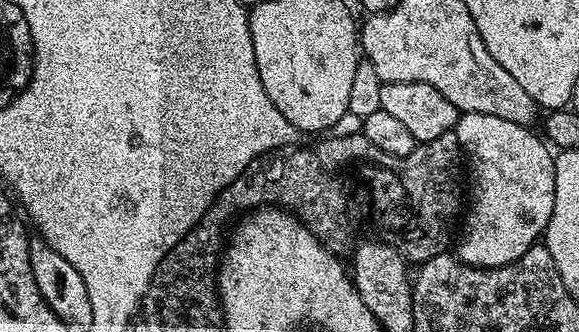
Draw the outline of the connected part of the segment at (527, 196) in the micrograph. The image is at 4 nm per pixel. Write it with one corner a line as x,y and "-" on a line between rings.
463,112
453,132
468,161
469,171
470,168
474,171
474,197
468,200
468,211
461,225
462,241
456,255
477,268
511,264
539,243
554,213
556,178
551,149
534,130
507,122
505,118
492,118
492,114

